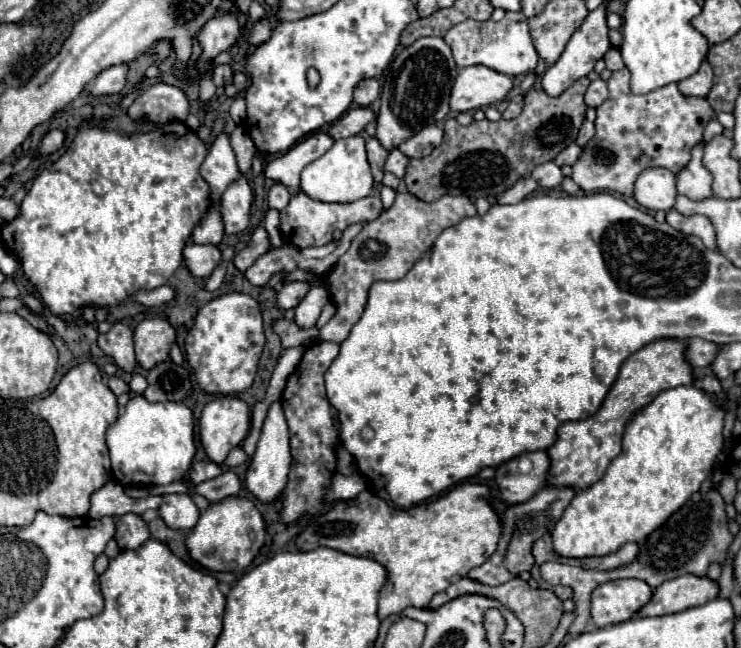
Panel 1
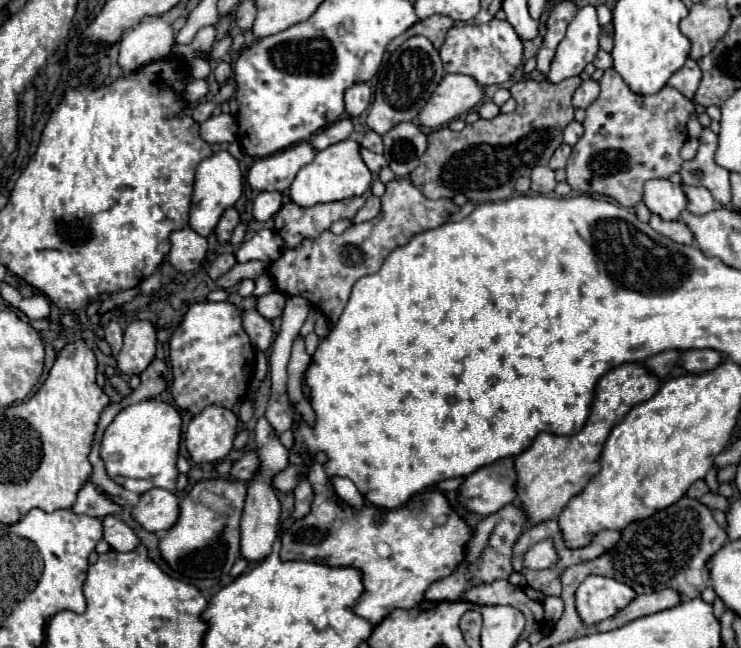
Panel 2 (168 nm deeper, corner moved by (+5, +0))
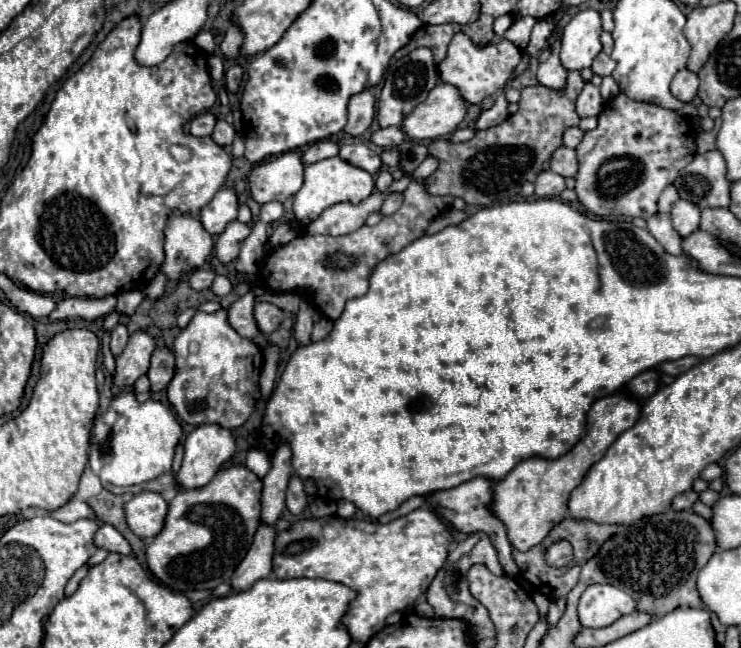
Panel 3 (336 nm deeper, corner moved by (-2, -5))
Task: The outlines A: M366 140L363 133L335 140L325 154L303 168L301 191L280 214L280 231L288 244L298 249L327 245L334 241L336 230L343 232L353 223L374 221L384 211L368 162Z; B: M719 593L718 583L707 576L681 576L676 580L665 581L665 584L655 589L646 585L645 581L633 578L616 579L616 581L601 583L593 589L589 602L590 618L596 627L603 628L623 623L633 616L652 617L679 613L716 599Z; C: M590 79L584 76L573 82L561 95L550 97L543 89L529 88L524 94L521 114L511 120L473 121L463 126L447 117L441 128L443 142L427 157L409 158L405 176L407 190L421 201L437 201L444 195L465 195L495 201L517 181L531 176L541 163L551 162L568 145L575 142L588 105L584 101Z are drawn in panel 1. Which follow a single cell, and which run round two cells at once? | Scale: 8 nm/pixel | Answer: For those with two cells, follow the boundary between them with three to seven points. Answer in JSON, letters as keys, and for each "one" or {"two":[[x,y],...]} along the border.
{"A":{"two":[[300,192],[304,192],[310,198],[324,202],[350,202],[362,196],[375,193]]},"B":{"two":[[652,589],[649,599],[635,613],[636,615]]},"C":"one"}

